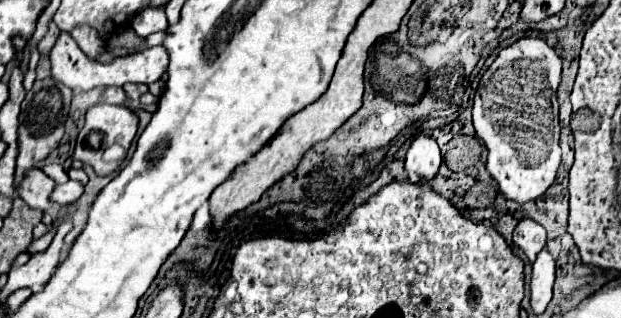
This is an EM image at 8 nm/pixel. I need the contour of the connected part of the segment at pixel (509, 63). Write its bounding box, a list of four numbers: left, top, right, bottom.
[473,36,561,202]

